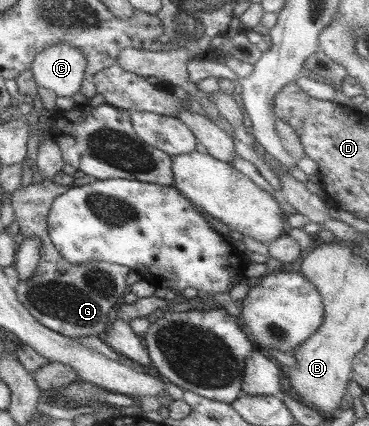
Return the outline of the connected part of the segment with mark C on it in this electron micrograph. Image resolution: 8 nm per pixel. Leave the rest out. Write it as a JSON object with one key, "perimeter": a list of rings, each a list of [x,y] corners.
{"perimeter":[[[57,42],[39,52],[30,69],[37,86],[51,90],[57,97],[71,98],[80,92],[87,60],[75,46]]]}

